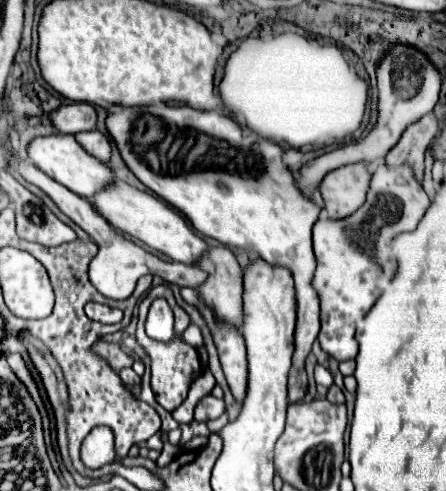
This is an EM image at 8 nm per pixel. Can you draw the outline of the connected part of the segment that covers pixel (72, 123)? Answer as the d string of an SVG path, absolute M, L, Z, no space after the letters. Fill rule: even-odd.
M70 103L54 109L50 121L58 133L76 135L80 131L92 131L96 127L96 111L88 103Z

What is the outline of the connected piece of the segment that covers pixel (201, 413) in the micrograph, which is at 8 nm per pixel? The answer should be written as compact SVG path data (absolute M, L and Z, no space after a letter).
M206 395L198 405L196 405L196 413L194 419L196 421L210 421L210 419L218 419L224 413L224 401L216 399L212 395Z

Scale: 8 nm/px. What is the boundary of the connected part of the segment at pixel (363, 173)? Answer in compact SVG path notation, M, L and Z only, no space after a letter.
M364 163L344 165L336 171L330 171L322 183L320 193L324 199L324 209L330 219L342 219L352 215L366 197L370 185L370 173Z

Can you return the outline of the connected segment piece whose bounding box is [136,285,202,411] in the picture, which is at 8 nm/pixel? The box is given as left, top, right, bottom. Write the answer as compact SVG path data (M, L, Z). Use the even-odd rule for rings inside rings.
M168 285L152 287L152 289L148 291L148 295L146 295L146 297L142 299L142 303L140 303L136 339L140 341L140 345L146 349L146 353L148 353L150 359L152 359L152 365L150 365L150 369L152 369L152 391L154 391L154 395L156 395L156 401L158 401L162 407L166 407L166 411L174 411L174 409L176 409L178 405L182 405L182 401L186 399L186 393L188 393L188 389L190 389L190 383L201 374L202 366L197 349L186 345L180 337L176 337L174 341L164 343L164 341L150 339L150 337L146 335L146 331L144 331L146 313L148 313L150 303L152 303L156 297L164 297L164 299L170 303L170 307L172 307L172 311L174 311L174 319L176 319L176 321L174 321L174 331L176 331L178 335L184 333L182 329L186 329L186 327L190 325L190 317L188 317L186 311L176 303L176 299L174 299L174 295L172 295L172 289L170 289ZM160 345L162 345L162 347L160 347Z

